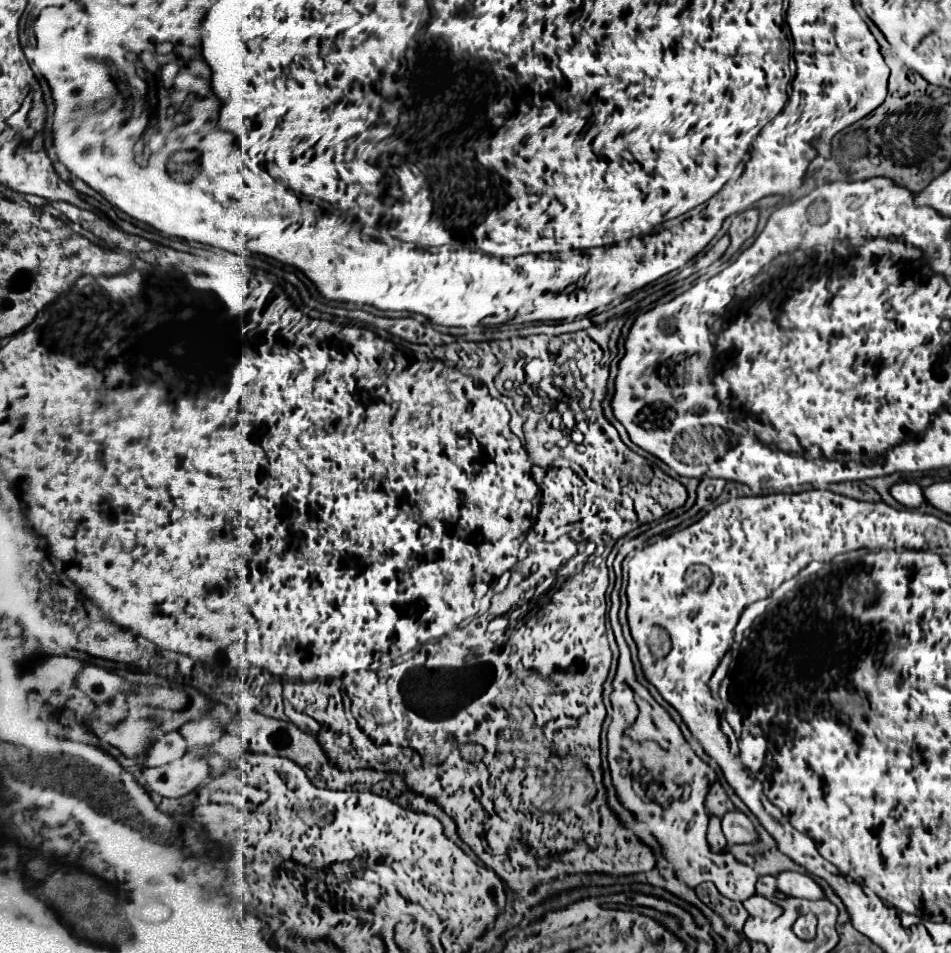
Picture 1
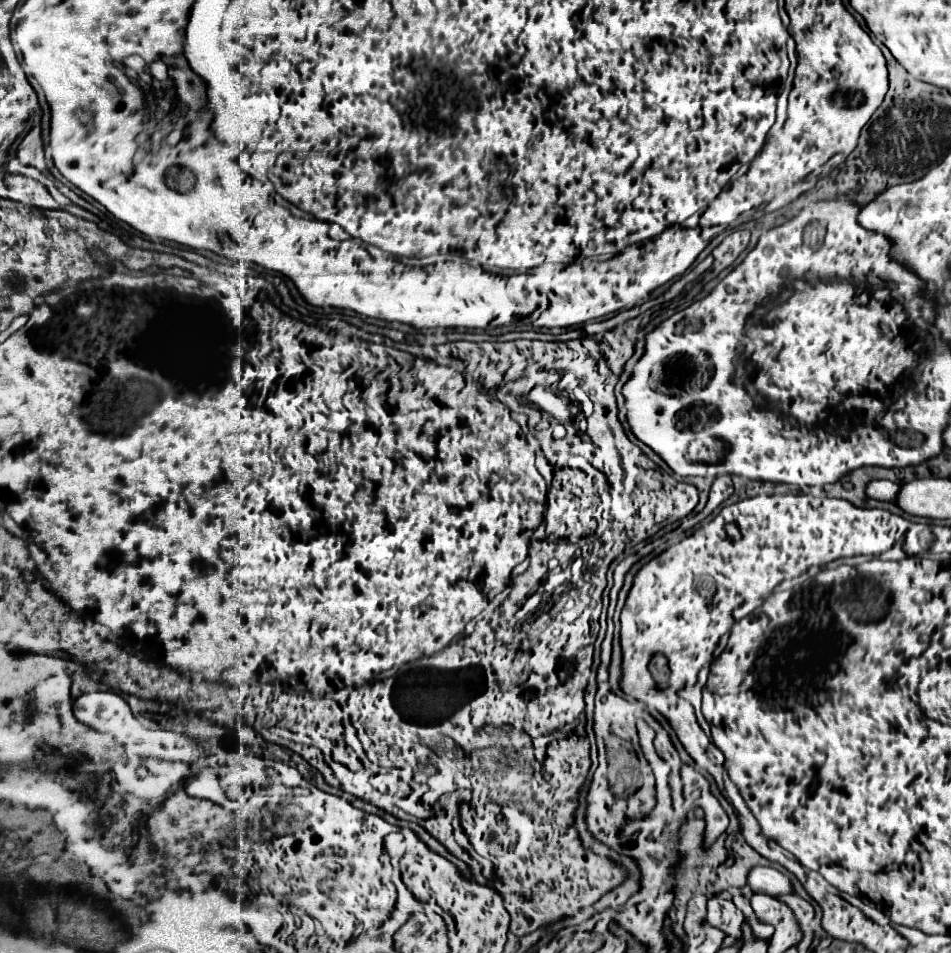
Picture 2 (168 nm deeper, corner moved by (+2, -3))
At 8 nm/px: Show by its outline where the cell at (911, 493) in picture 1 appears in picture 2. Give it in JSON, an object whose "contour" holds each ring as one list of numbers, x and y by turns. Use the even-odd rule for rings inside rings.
{"contour":[[874,480,868,484,866,488,866,494,870,498,876,498,876,500,888,500,888,502,894,502,896,496,900,492,900,484,896,482,890,482,890,480]]}

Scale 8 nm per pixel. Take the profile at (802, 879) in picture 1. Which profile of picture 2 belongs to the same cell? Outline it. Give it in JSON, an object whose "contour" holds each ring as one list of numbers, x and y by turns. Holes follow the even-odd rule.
{"contour":[[754,868,748,876,748,884,754,892,770,896,782,896,794,892,790,880,774,868]]}

